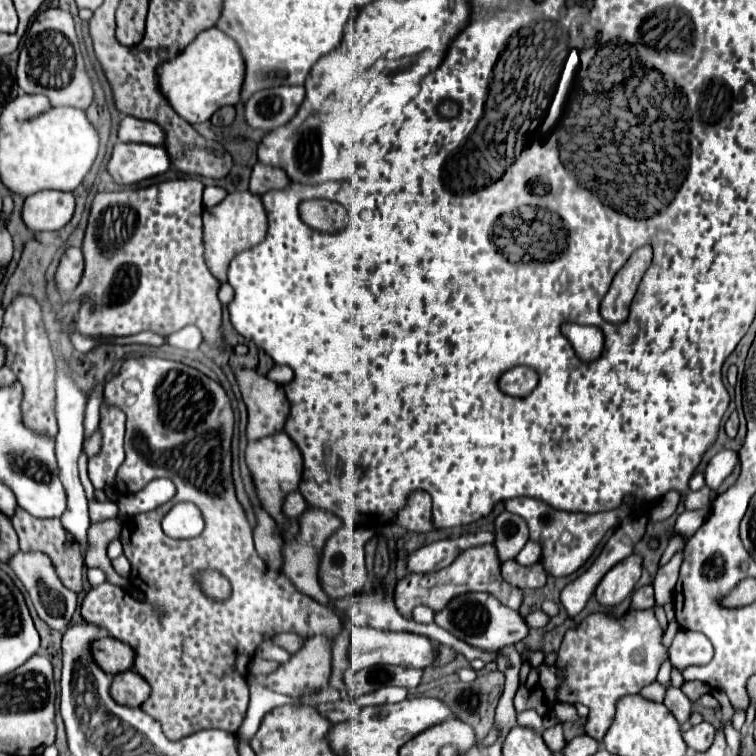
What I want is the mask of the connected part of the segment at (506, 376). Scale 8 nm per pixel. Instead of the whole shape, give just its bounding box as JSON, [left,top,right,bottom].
[498,366,538,396]

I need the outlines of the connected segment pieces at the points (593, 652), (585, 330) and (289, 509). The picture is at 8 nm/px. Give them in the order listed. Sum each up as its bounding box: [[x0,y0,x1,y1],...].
[[558,610,666,740],[562,324,604,362],[282,490,308,518]]

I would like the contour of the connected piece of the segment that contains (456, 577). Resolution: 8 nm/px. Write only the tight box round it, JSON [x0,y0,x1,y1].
[396,544,522,616]

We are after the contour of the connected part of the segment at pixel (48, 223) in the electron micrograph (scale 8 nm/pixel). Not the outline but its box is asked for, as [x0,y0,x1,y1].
[22,190,76,232]

